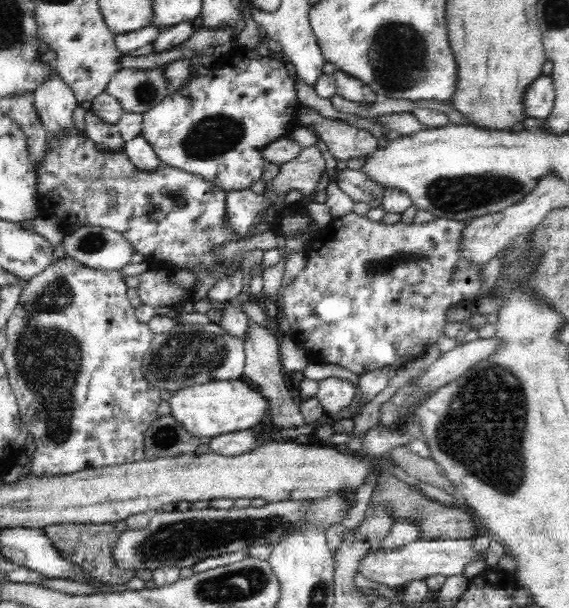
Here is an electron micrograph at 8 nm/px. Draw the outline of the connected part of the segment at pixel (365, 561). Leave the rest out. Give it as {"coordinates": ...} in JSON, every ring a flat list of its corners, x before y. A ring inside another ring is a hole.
{"coordinates":[[419,539,397,548,379,547,369,551,359,561,357,571,367,579,381,585,397,587,411,580,423,580,426,577,440,575,463,575,463,569,477,559,473,550,473,539]]}

